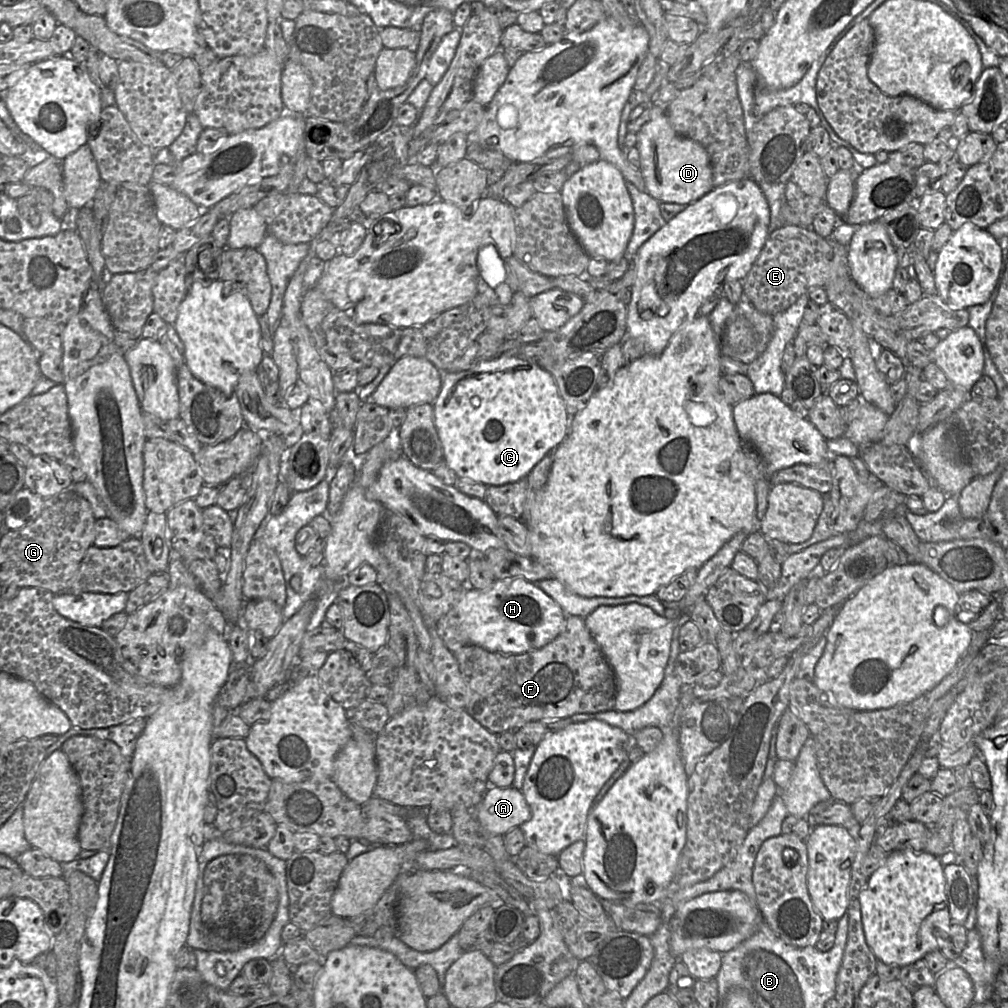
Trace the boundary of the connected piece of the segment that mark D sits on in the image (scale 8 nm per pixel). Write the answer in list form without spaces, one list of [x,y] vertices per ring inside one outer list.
[[[656,103],[649,120],[637,133],[637,148],[640,154],[640,171],[645,181],[646,192],[654,199],[661,202],[689,205],[714,189],[712,169],[709,155],[705,148],[698,142],[679,135],[671,126],[665,105]]]

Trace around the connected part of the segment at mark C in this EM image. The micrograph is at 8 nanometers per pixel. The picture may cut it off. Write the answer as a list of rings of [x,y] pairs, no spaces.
[[[517,358],[483,360],[466,371],[443,373],[441,390],[433,402],[433,416],[448,467],[459,478],[487,486],[527,478],[536,464],[569,434],[568,412],[552,374],[535,361]]]

